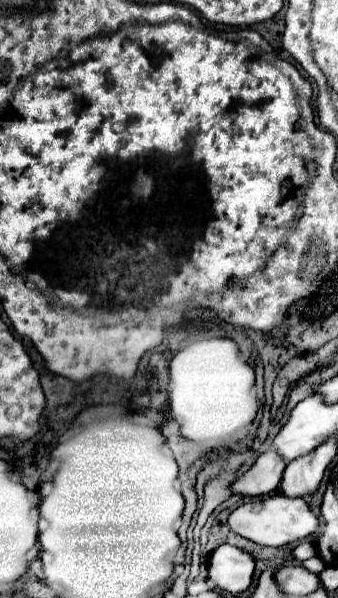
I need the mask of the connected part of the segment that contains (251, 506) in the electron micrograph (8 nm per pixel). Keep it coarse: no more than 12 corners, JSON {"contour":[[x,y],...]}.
{"contour":[[302,498],[246,502],[228,526],[260,546],[304,540],[320,524]]}

